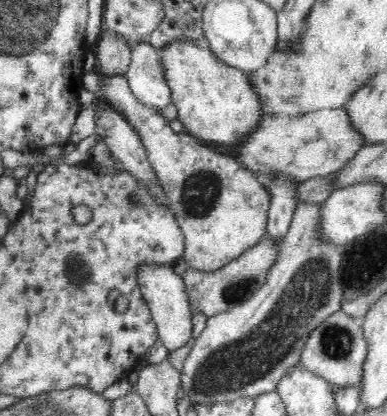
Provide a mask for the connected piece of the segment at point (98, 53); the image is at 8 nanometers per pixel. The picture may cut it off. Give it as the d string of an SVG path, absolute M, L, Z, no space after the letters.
M101 30L101 34L97 42L94 45L96 64L93 70L101 73L101 75L125 75L127 68L131 62L131 47L129 43L122 42L121 38L115 38L113 34L104 33L104 30Z

